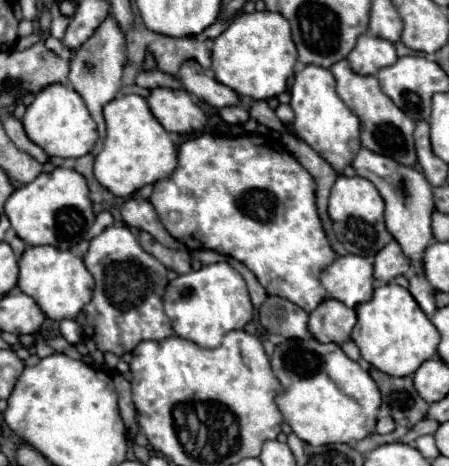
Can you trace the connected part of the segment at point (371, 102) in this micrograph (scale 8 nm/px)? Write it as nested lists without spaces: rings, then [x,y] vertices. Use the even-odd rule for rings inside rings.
[[[339,60],[337,64],[333,64],[331,74],[337,80],[337,94],[341,96],[341,100],[359,116],[361,122],[361,144],[377,154],[389,156],[405,166],[415,166],[417,156],[415,156],[415,148],[413,148],[413,130],[415,130],[415,122],[405,116],[405,112],[401,112],[393,100],[389,100],[389,96],[385,96],[385,92],[381,92],[379,88],[379,80],[375,76],[361,76],[355,74],[349,68],[347,60]]]

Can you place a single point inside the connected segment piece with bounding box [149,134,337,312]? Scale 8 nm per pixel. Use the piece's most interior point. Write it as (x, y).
(239, 196)

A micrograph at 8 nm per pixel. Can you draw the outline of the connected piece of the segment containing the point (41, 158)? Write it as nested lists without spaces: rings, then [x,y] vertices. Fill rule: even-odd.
[[[1,116],[1,120],[3,120],[3,124],[5,124],[5,130],[7,130],[9,138],[15,142],[15,146],[17,146],[19,150],[25,150],[27,154],[31,154],[31,156],[33,156],[37,162],[41,162],[41,164],[49,162],[49,156],[47,156],[37,144],[33,144],[33,142],[27,138],[27,134],[25,134],[25,130],[23,130],[23,124],[21,124],[19,120],[15,120],[13,116]]]

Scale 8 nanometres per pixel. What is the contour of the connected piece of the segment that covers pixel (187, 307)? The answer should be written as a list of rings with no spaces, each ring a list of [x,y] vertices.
[[[227,262],[201,266],[199,270],[171,280],[165,288],[163,306],[171,320],[173,332],[201,348],[217,348],[227,332],[241,330],[253,318],[247,284],[243,276]]]

